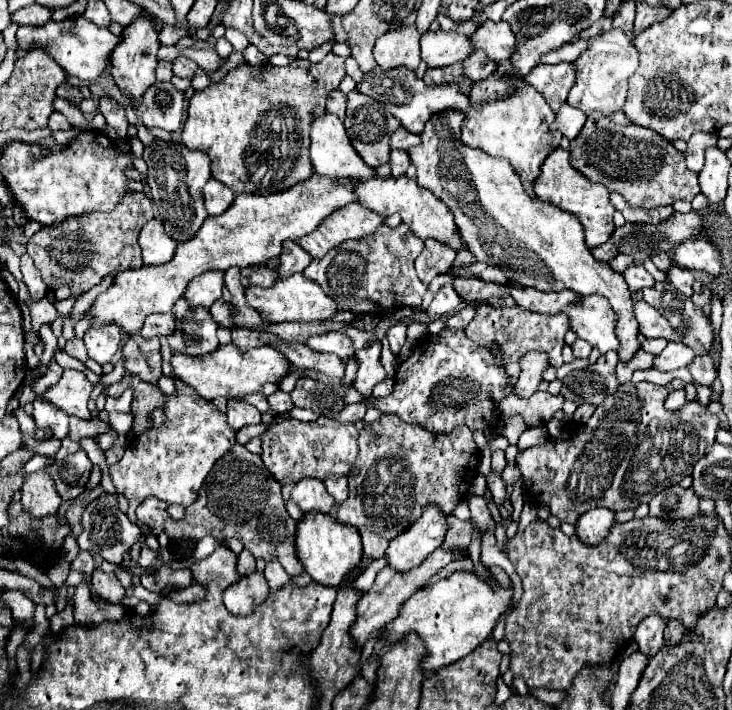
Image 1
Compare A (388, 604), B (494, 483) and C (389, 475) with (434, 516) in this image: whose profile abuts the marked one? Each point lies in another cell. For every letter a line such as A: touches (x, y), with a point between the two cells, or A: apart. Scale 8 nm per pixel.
A: touches (417, 565)
B: apart
C: touches (419, 518)

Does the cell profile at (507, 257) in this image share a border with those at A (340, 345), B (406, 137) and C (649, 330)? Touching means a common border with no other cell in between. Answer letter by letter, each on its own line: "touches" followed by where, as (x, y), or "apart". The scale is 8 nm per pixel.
A: apart
B: touches (415, 145)
C: touches (635, 317)

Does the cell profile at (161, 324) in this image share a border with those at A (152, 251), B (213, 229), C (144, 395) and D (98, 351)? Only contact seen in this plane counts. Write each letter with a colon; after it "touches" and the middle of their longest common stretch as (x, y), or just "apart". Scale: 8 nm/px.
A: apart
B: touches (152, 314)
C: apart
D: apart

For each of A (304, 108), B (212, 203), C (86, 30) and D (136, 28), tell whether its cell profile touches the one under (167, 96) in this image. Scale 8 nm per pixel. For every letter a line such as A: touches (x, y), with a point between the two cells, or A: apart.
A: touches (184, 115)
B: apart
C: apart
D: touches (144, 92)

